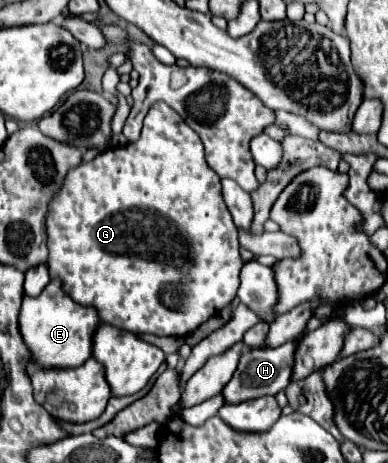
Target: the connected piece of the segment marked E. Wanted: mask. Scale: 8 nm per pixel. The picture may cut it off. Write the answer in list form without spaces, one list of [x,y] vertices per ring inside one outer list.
[[[58,278],[38,296],[24,296],[20,312],[20,330],[26,346],[30,348],[36,364],[42,368],[76,368],[92,356],[92,334],[100,326],[100,318],[94,308],[74,302],[64,290]]]

